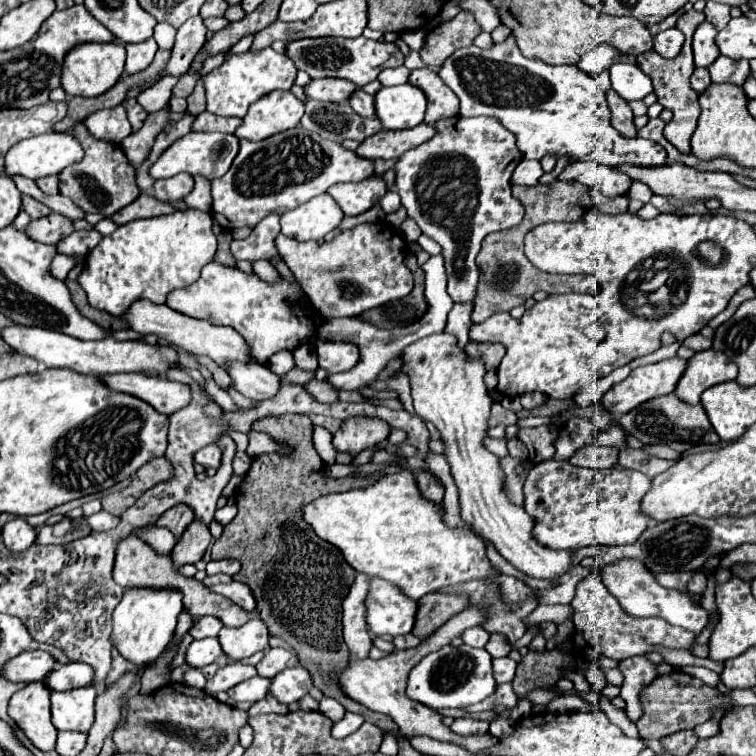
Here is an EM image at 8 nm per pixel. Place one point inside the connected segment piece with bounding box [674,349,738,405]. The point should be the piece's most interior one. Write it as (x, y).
(707, 368)

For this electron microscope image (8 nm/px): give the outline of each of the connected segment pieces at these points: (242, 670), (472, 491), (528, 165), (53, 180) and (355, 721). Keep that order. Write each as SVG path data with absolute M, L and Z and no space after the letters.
M230 663L224 665L216 671L216 675L212 679L208 679L208 693L216 693L216 691L228 691L230 687L250 679L256 675L256 667L254 665L244 665L244 663Z
M450 333L428 335L402 351L402 371L410 377L414 409L424 421L432 421L446 445L446 459L460 491L462 519L474 527L474 531L492 541L498 553L510 561L518 571L538 577L556 579L570 569L572 553L554 553L554 549L542 549L532 537L530 515L508 503L504 493L504 475L498 465L498 457L482 447L482 439L488 433L488 417L492 399L484 383L484 361L472 359L458 347L458 339Z
M522 159L520 165L516 167L514 175L512 175L512 183L522 183L522 185L536 185L538 179L542 177L542 165L538 161L528 161Z
M44 177L42 181L36 181L36 185L48 195L56 195L58 193L58 177Z
M346 713L338 723L334 723L334 727L332 727L332 737L344 739L344 737L348 737L350 733L354 733L362 723L364 723L364 717L362 717L362 715Z

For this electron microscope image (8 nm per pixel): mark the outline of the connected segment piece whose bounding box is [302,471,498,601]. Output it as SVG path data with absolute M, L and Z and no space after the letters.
M410 471L388 473L362 489L350 489L344 493L330 493L318 497L302 507L302 519L316 531L318 537L338 547L346 559L346 563L364 575L380 577L400 587L402 593L414 601L430 591L438 591L442 587L468 581L474 577L498 575L498 571L490 565L486 557L486 547L482 539L478 539L472 531L466 529L450 529L442 523L440 505L426 501L416 485L416 479Z

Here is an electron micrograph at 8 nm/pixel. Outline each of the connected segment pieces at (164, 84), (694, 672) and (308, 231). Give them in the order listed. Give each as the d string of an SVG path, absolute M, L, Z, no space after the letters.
M162 77L162 79L158 79L150 89L146 89L144 93L138 95L138 103L148 113L154 113L154 111L164 109L168 105L176 83L178 83L178 79L174 79L174 77Z
M684 666L681 668L681 671L690 676L701 679L706 685L714 688L716 688L719 680L719 674L702 666Z
M322 193L308 203L286 211L280 217L280 233L296 241L322 241L326 233L338 227L342 217L344 215L338 211L338 205L334 205L334 199Z

